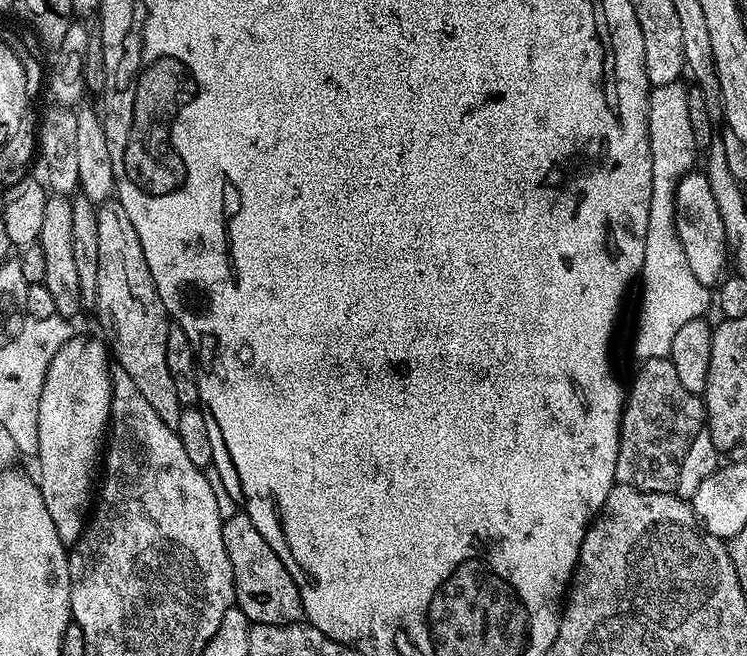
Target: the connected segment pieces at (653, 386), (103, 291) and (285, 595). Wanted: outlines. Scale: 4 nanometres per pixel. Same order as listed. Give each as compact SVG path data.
M667 356L650 358L639 365L636 377L632 380L632 388L627 389L624 414L620 421L620 445L618 446L618 462L616 478L619 483L636 488L640 492L671 493L676 486L676 471L680 469L680 460L686 458L686 450L690 450L690 442L705 427L706 413L704 401L697 393L686 390L674 371L674 362Z
M115 198L105 200L97 207L96 217L98 218L98 290L94 311L100 319L101 326L104 327L103 335L110 345L115 363L122 370L126 370L130 378L134 378L134 386L142 390L146 402L150 402L150 406L154 406L154 411L158 413L158 418L162 418L166 426L176 429L182 405L178 398L178 390L174 390L170 370L166 366L166 334L170 317L162 306L162 298L158 298L154 278L150 278L150 266L146 266L146 254L142 254L142 242L138 242L138 233L130 223L126 210L122 210L119 200Z
M243 510L223 517L222 546L226 546L226 558L230 558L232 581L236 587L235 607L246 614L252 624L299 624L305 619L302 598L290 570L274 554L270 542L258 534L258 526L250 522Z

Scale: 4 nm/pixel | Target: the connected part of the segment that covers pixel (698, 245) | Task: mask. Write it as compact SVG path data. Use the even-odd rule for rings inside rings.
M703 171L687 172L680 179L674 206L678 242L682 244L682 250L686 250L686 262L690 262L694 278L698 278L698 282L703 284L715 285L725 275L724 267L729 267L730 253L726 230L722 226L722 214L718 214L718 202L714 202L714 193L710 190L710 182Z

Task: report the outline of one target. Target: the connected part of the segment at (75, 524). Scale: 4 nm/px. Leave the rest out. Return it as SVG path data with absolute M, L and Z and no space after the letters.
M80 334L67 340L46 370L42 398L38 400L38 483L42 502L46 502L54 530L58 530L58 538L65 546L75 544L85 530L94 500L92 479L97 479L102 445L110 428L110 352L105 341L100 340Z

